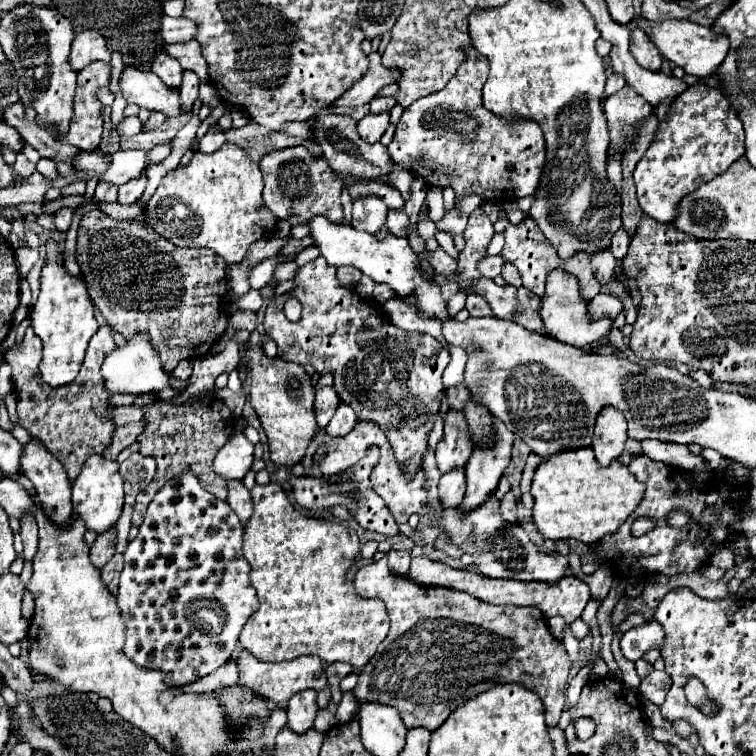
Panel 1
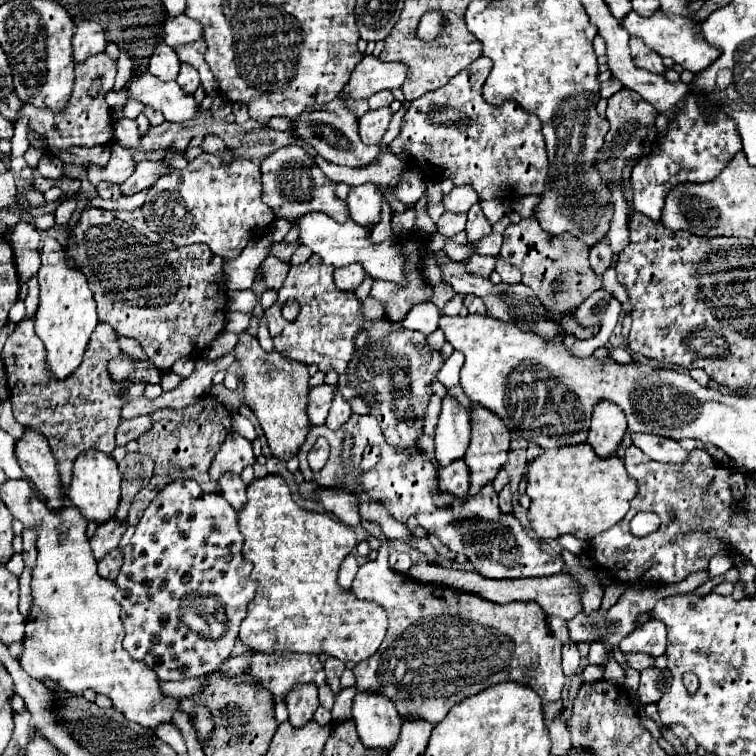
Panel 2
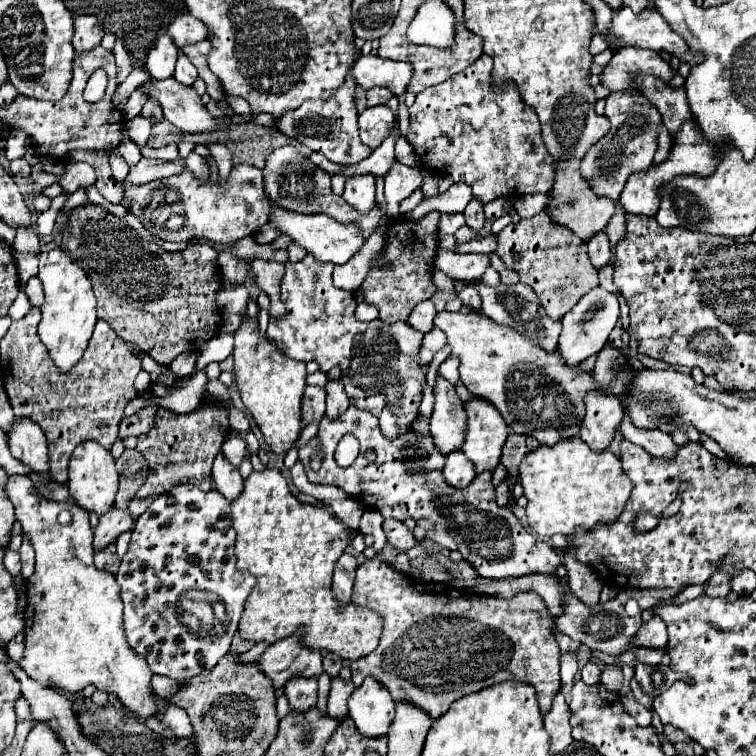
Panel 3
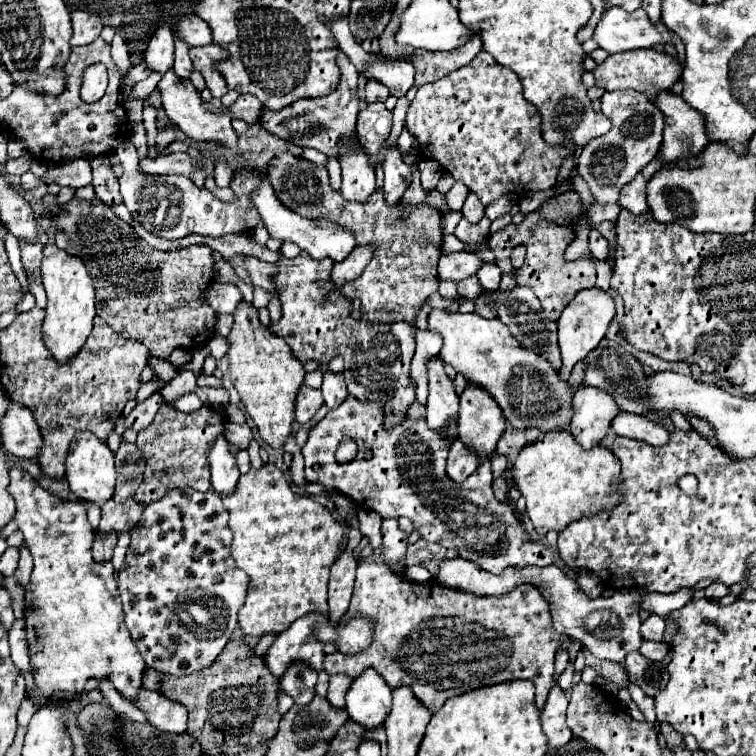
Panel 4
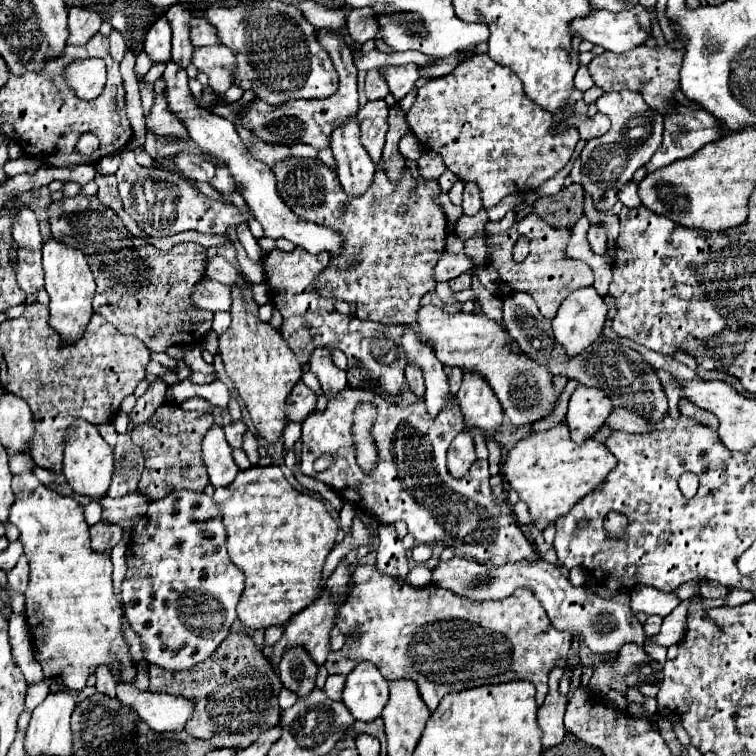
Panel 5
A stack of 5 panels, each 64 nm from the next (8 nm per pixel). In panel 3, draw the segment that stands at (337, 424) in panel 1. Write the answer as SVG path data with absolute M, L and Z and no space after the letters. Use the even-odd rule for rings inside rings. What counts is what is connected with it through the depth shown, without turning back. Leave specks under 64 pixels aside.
M328 380L324 388L326 388L326 416L336 418L350 404L350 400L344 392L344 384L342 384L342 380Z

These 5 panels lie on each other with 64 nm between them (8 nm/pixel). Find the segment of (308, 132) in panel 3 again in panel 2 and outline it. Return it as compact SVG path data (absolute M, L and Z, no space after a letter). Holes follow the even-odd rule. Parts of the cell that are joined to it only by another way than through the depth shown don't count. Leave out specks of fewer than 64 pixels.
M342 94L336 96L332 102L314 104L312 108L306 108L296 120L292 120L292 134L310 144L322 158L340 166L366 166L376 158L380 150L378 146L362 144L358 136L358 118L346 106L346 98Z

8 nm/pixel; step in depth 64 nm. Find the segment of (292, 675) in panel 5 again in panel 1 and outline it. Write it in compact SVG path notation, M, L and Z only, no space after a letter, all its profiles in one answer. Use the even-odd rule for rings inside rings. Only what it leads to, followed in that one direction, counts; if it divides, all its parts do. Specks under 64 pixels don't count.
M308 688L308 690L298 692L296 696L290 698L288 708L286 708L288 710L288 728L292 728L298 734L302 734L308 728L312 728L314 716L318 712L316 696L318 696L318 692Z

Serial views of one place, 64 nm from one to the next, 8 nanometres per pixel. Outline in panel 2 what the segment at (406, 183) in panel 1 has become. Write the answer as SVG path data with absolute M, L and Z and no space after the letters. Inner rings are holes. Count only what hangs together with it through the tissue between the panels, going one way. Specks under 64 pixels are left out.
M382 144L380 154L374 164L370 166L360 166L360 168L346 168L346 166L336 166L322 156L314 156L316 164L322 168L322 172L332 180L332 182L346 182L348 186L364 184L364 182L374 182L378 186L386 186L390 182L396 182L396 176L400 176L400 170L404 170L404 162L392 154L390 146Z

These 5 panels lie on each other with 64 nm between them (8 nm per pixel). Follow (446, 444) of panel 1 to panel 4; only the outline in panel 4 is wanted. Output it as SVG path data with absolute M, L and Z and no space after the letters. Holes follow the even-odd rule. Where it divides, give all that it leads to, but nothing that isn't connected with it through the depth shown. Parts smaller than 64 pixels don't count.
M438 356L428 358L426 368L428 368L426 422L430 428L444 428L448 418L458 418L458 396Z

